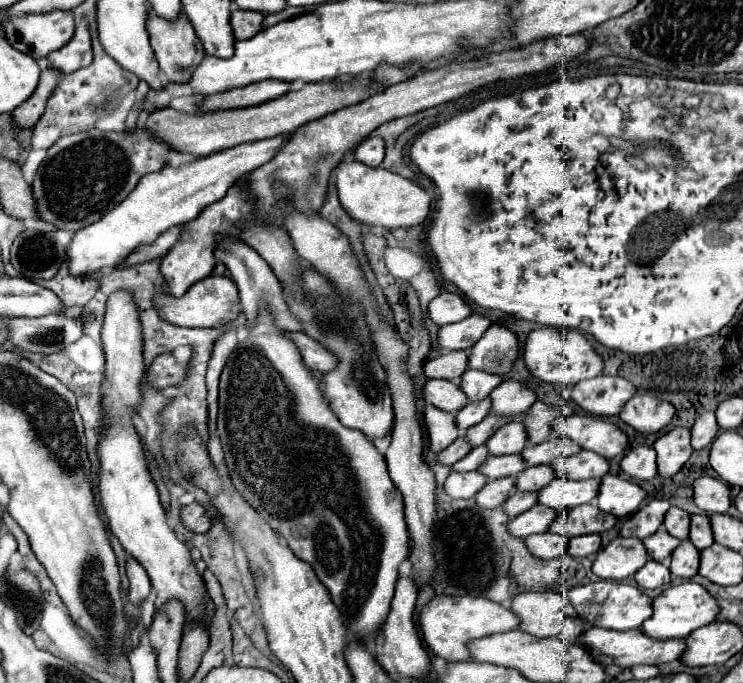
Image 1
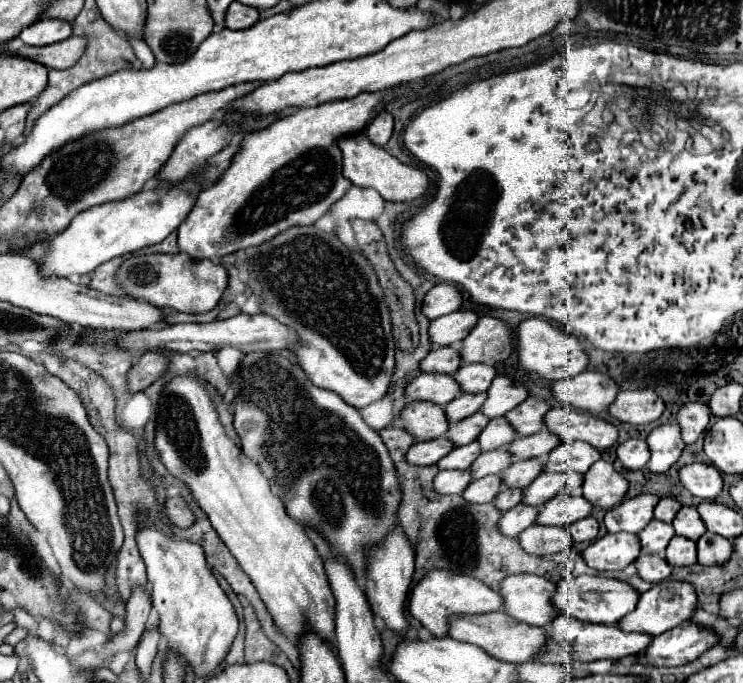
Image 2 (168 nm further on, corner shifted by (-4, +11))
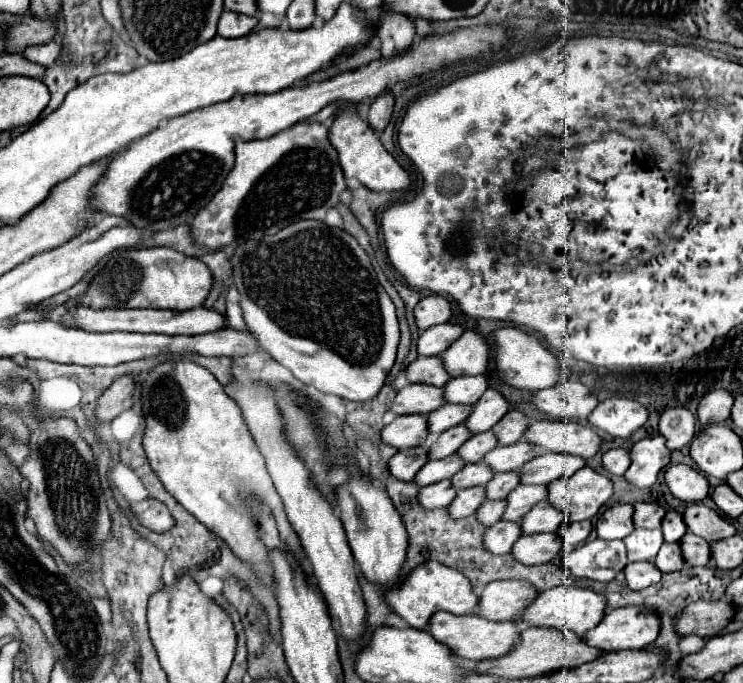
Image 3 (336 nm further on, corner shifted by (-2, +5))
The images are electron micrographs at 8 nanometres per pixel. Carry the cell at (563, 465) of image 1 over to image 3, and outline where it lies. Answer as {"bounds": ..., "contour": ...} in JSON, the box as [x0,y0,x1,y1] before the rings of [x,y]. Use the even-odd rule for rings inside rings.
{"bounds":[519,453,585,485],"contour":[[[545,453],[531,459],[531,463],[525,463],[519,469],[519,475],[523,485],[547,485],[555,479],[579,471],[581,467],[585,467],[585,461],[581,457],[565,453]]]}

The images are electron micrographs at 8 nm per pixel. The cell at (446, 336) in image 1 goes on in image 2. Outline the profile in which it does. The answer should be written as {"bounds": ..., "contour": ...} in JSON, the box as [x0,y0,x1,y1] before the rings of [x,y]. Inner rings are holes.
{"bounds":[429,311,479,345],"contour":[[[455,311],[453,315],[443,315],[439,319],[431,321],[429,337],[433,345],[453,345],[457,341],[463,341],[473,325],[479,321],[479,315],[475,311]]]}

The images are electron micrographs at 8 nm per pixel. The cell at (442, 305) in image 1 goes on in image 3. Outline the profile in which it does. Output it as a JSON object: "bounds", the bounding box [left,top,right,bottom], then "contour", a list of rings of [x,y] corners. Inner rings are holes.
{"bounds":[415,295,451,329],"contour":[[[427,295],[415,307],[415,323],[419,329],[429,329],[439,323],[447,323],[451,317],[451,305],[441,295]]]}

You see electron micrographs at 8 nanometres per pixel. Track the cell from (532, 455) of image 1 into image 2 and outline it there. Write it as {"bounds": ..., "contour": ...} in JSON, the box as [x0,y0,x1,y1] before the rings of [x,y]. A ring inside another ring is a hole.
{"bounds":[507,429,561,459],"contour":[[[543,429],[541,433],[535,433],[529,437],[517,437],[507,449],[513,455],[513,459],[533,459],[533,457],[551,453],[559,443],[561,439],[555,433],[549,433],[547,429]]]}

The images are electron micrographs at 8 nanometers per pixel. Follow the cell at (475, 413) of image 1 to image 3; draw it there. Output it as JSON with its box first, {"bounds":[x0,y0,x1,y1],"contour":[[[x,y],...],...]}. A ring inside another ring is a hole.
{"bounds":[427,403,471,435],"contour":[[[445,403],[441,405],[439,409],[435,409],[433,413],[427,415],[427,421],[429,421],[429,431],[439,435],[459,423],[463,423],[469,413],[471,413],[471,405],[451,405],[451,403]]]}

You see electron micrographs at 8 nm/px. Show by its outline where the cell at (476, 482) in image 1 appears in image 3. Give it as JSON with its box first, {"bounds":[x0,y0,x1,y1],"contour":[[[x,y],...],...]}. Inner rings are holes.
{"bounds":[417,481,457,509],"contour":[[[439,481],[439,483],[423,487],[417,499],[423,509],[445,509],[455,499],[455,495],[457,491],[453,489],[449,481]]]}

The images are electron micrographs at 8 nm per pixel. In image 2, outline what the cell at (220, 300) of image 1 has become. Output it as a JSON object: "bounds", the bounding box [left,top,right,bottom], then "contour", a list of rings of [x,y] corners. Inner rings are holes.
{"bounds":[117,253,229,313],"contour":[[[183,253],[131,257],[121,265],[117,277],[133,299],[143,299],[159,309],[175,309],[179,313],[211,311],[229,285],[229,275],[223,265],[209,259],[193,261]]]}

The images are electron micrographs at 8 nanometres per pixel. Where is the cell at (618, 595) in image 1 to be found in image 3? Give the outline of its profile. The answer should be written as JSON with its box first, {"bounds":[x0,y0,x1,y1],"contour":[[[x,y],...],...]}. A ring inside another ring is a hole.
{"bounds":[515,587,605,637],"contour":[[[553,587],[547,591],[541,591],[537,599],[527,605],[517,617],[515,623],[527,625],[527,627],[549,627],[559,631],[571,631],[571,635],[583,637],[591,627],[597,627],[599,621],[605,615],[605,597],[581,587]]]}

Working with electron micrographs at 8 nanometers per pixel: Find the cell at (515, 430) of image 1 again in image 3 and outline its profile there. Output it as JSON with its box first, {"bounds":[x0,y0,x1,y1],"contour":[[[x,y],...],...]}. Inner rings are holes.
{"bounds":[457,431,497,463],"contour":[[[485,431],[485,433],[479,433],[479,435],[473,435],[471,439],[467,439],[467,443],[463,443],[457,451],[457,455],[461,455],[461,459],[465,463],[479,463],[483,459],[483,455],[487,451],[491,451],[493,447],[497,445],[497,439],[491,431]]]}

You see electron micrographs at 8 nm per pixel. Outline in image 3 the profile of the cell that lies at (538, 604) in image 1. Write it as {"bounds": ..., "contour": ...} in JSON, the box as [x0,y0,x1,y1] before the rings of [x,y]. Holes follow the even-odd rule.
{"bounds":[477,581,537,621],"contour":[[[491,581],[485,585],[477,615],[489,621],[515,621],[521,609],[525,609],[537,597],[537,589],[527,581]]]}

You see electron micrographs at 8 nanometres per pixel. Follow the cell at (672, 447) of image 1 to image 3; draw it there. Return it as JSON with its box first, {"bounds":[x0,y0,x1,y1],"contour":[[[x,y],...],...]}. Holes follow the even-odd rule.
{"bounds":[625,435,671,487],"contour":[[[661,435],[645,437],[637,441],[631,451],[631,467],[625,471],[625,479],[635,487],[651,487],[657,481],[657,475],[663,467],[669,465],[671,451],[665,447],[665,439]]]}

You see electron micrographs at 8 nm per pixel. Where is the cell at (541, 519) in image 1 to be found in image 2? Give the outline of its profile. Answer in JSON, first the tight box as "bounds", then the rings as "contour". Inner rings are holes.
{"bounds":[499,503,539,537],"contour":[[[519,503],[517,507],[505,511],[499,519],[499,529],[507,537],[517,537],[521,531],[531,527],[537,521],[539,507],[531,507],[525,503]]]}

